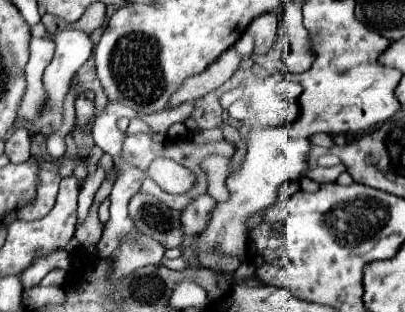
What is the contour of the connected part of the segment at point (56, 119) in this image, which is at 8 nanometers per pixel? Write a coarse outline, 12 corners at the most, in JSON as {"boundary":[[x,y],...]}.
{"boundary":[[85,31],[49,33],[55,57],[45,69],[45,109],[33,123],[49,137],[63,123],[63,97],[93,51]]}

